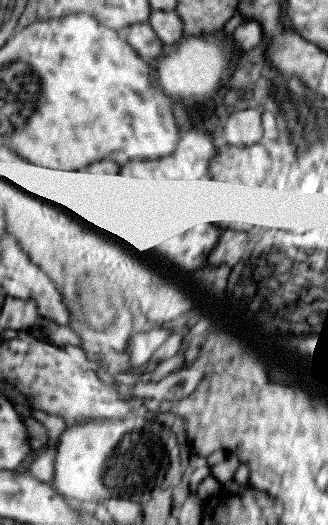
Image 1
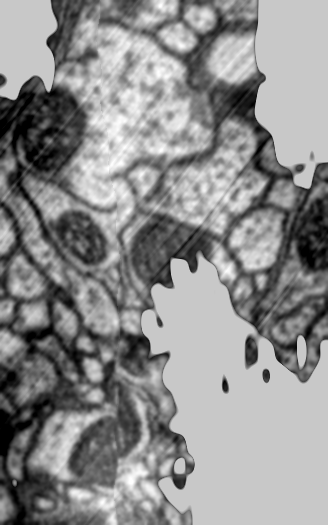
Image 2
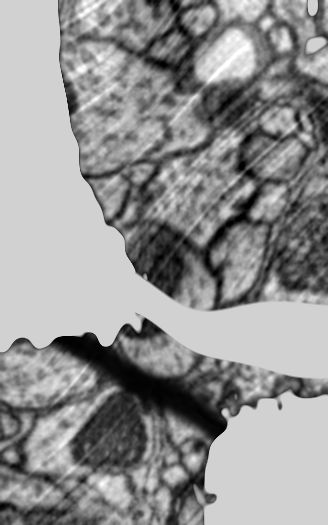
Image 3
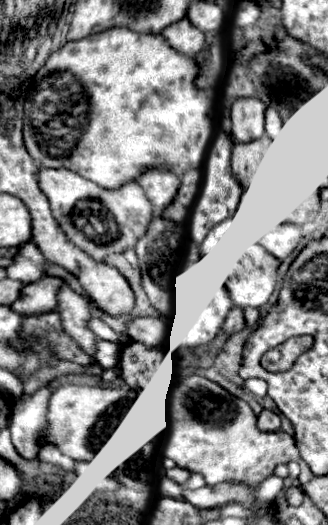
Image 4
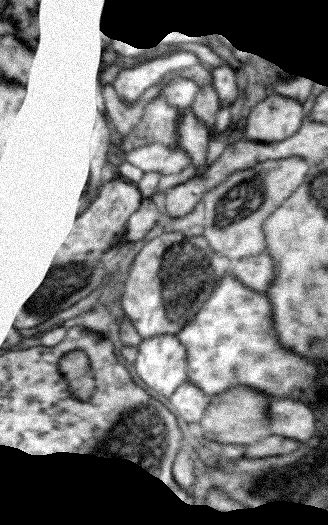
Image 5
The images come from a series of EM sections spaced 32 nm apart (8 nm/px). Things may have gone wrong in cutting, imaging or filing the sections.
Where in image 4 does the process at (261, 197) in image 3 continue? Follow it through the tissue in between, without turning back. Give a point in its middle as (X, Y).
(279, 239)

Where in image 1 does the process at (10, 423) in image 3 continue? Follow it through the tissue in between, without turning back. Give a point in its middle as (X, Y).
(38, 435)

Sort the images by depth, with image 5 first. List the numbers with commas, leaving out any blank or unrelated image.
5, 4, 2, 1, 3

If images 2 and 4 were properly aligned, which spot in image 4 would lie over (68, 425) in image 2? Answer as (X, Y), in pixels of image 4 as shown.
(78, 405)

